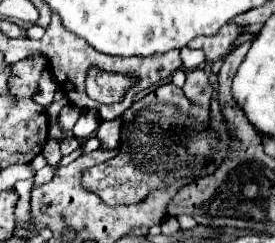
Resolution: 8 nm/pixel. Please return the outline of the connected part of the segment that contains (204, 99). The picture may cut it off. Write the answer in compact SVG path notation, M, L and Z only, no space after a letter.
M204 69L188 71L186 83L184 83L182 89L184 89L186 97L196 103L196 109L192 111L192 115L198 117L198 121L206 121L208 119L210 97L212 97L212 85L210 85L210 79L208 79L206 71Z

